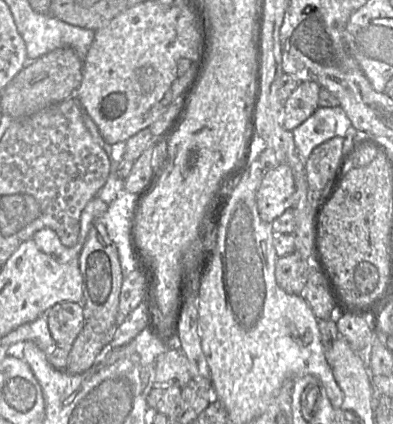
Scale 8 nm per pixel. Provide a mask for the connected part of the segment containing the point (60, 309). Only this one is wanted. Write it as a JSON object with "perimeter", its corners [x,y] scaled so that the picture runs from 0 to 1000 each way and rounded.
{"perimeter":[[[183,712],[142,717],[117,748],[132,797],[153,821],[181,821],[219,764],[211,724]]]}

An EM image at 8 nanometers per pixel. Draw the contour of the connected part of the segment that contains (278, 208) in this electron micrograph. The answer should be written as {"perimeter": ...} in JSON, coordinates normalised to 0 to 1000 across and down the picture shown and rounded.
{"perimeter":[[[730,387],[677,406],[651,455],[662,514],[692,526],[746,486],[751,453],[743,401]]]}

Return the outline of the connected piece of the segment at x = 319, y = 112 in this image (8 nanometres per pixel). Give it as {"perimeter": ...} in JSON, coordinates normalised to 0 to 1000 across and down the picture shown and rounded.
{"perimeter":[[[809,252],[766,295],[743,307],[751,344],[768,377],[814,340],[855,321],[855,252]]]}

